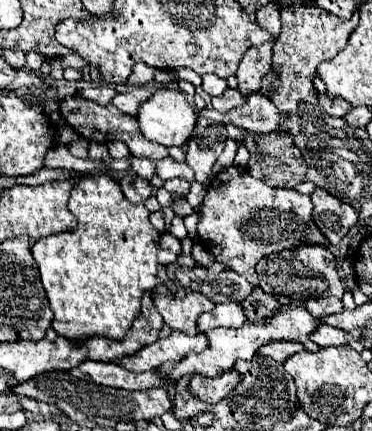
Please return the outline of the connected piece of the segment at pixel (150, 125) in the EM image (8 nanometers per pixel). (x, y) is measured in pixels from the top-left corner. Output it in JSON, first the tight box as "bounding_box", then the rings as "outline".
{"bounding_box":[137,89,197,147],"outline":[[[157,89],[155,95],[139,107],[137,121],[149,141],[171,147],[183,145],[189,139],[197,123],[197,113],[181,91]]]}

